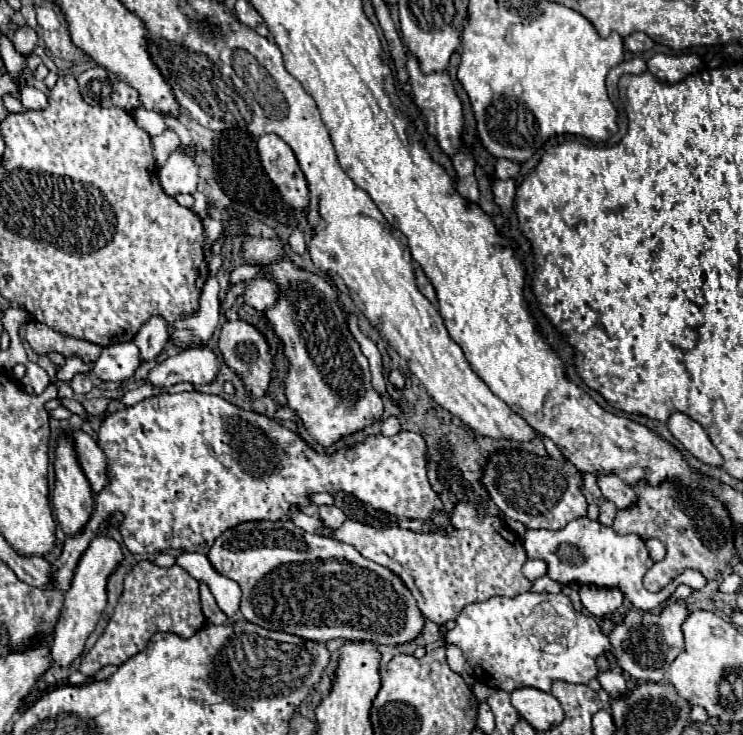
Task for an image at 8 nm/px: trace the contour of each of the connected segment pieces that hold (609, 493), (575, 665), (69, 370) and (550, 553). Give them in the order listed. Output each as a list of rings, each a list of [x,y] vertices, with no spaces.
[[[599,475],[599,487],[605,499],[615,503],[617,509],[627,509],[637,503],[635,489],[625,485],[617,475]]]
[[[523,593],[513,599],[493,597],[483,603],[471,603],[459,613],[457,625],[447,631],[445,641],[463,651],[477,681],[507,693],[521,687],[549,691],[557,679],[587,683],[599,673],[595,659],[613,649],[597,621],[575,611],[563,593]]]
[[[71,355],[67,363],[57,371],[59,381],[69,381],[75,373],[91,373],[93,371],[93,361],[83,361],[79,355]]]
[[[579,517],[571,523],[567,523],[563,529],[559,531],[549,531],[549,529],[527,529],[525,535],[523,535],[523,545],[525,545],[525,551],[527,551],[527,557],[529,559],[543,559],[547,561],[549,565],[549,571],[547,575],[555,581],[561,581],[561,583],[579,583],[579,585],[595,585],[595,587],[617,587],[625,593],[627,601],[631,601],[637,609],[641,611],[651,611],[655,607],[659,607],[661,603],[665,603],[669,599],[669,595],[675,592],[675,589],[679,585],[688,585],[694,591],[701,591],[702,597],[707,598],[710,602],[710,609],[714,610],[713,601],[711,596],[719,591],[719,582],[707,581],[701,573],[693,571],[691,569],[685,570],[681,575],[676,577],[670,585],[666,586],[659,592],[653,593],[643,589],[643,575],[647,573],[647,569],[653,565],[649,553],[647,553],[647,547],[645,547],[645,541],[639,537],[639,535],[617,535],[611,527],[605,527],[605,525],[599,525],[599,521],[591,521],[587,517]]]

